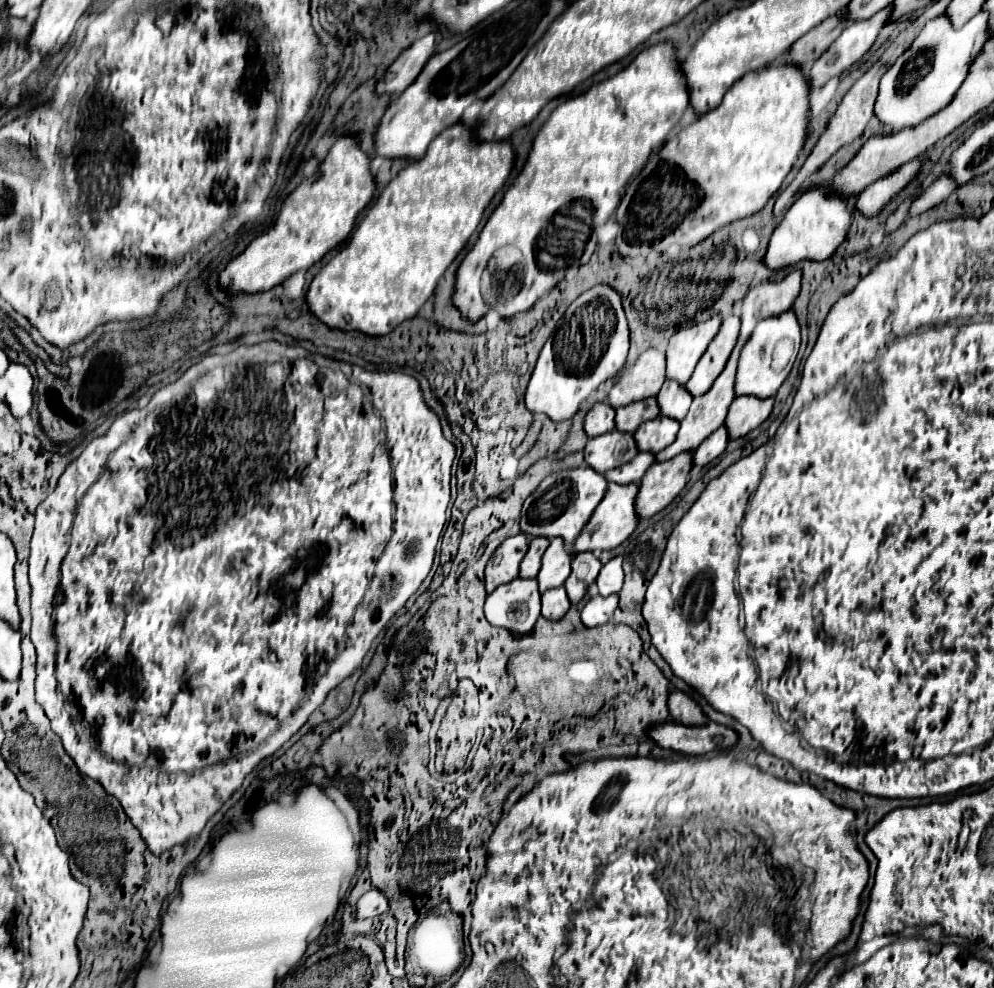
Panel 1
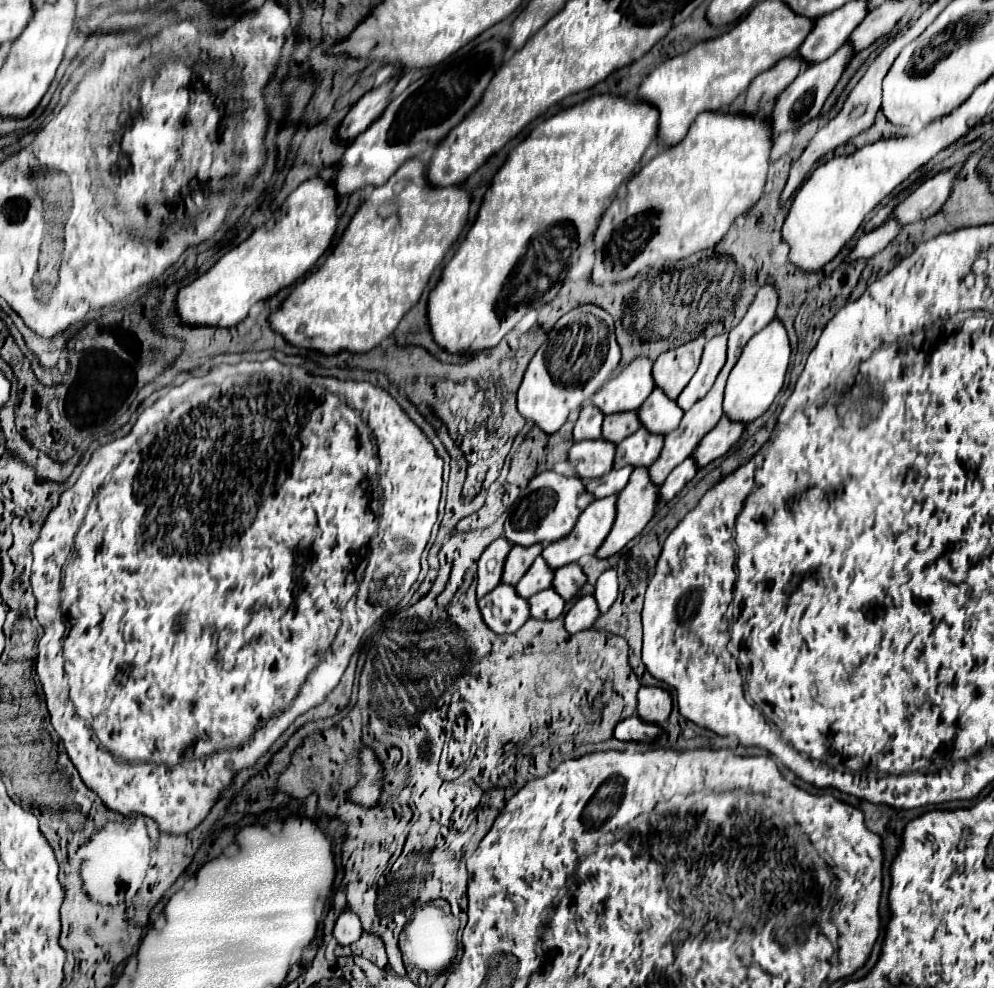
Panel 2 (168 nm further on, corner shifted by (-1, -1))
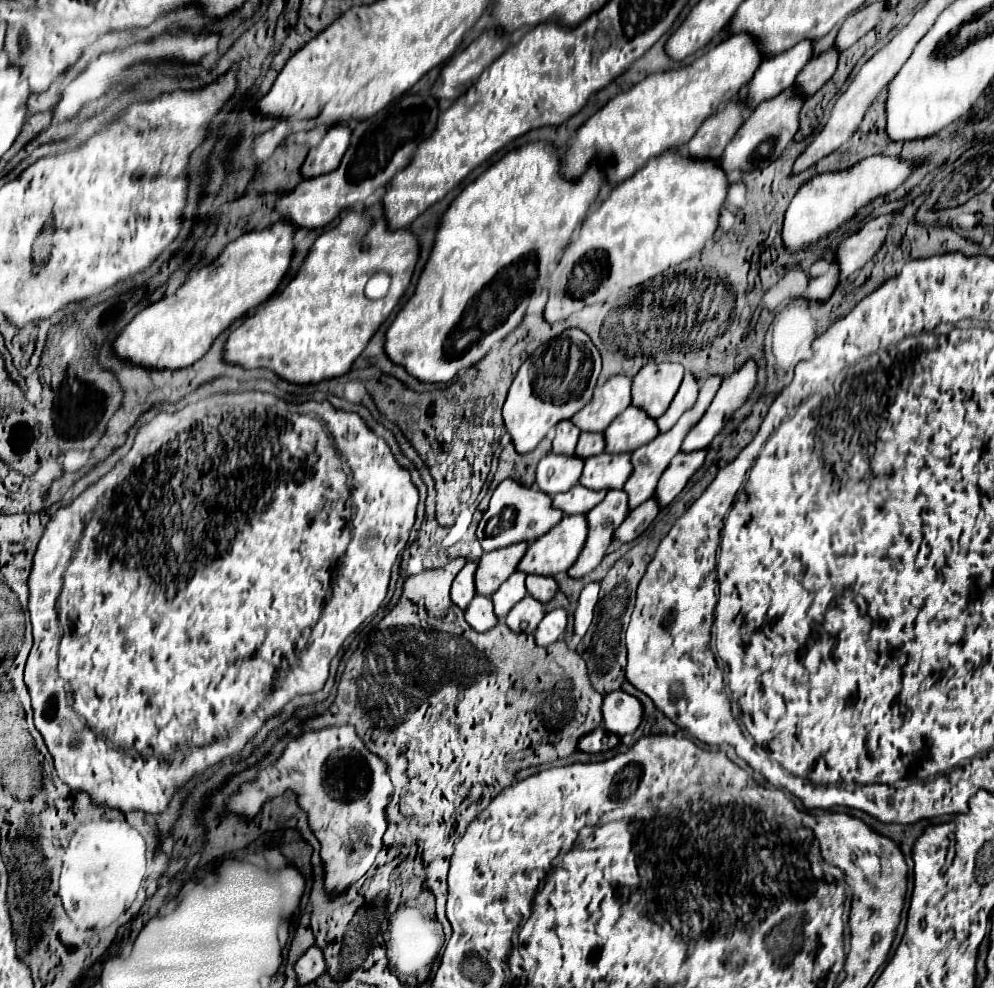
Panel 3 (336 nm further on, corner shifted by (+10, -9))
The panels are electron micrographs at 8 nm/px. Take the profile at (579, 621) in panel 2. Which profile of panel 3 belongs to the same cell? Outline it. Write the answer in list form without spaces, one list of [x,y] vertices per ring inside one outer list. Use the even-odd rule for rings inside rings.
[[[565,609],[549,611],[537,627],[537,633],[535,633],[537,645],[541,645],[541,647],[553,645],[555,641],[559,641],[563,637],[565,629],[567,629],[567,611]]]

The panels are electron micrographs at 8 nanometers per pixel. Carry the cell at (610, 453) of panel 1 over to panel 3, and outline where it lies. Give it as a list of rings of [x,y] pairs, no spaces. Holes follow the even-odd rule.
[[[547,455],[539,461],[535,485],[549,495],[569,491],[575,487],[583,473],[583,459],[577,455]]]

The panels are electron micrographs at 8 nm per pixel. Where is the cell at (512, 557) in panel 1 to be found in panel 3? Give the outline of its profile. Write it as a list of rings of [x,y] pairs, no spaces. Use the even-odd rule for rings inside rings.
[[[469,561],[453,581],[451,599],[461,609],[465,609],[475,597],[475,571],[477,571],[477,561]]]

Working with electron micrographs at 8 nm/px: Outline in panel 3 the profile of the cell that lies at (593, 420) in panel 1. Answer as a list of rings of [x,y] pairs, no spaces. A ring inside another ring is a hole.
[[[565,419],[563,423],[559,423],[557,431],[555,431],[555,439],[553,439],[553,451],[573,455],[575,447],[577,447],[579,433],[581,431],[571,423],[571,419]]]

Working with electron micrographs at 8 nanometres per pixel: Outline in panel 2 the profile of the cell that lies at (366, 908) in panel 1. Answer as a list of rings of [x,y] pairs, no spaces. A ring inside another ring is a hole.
[[[346,911],[342,913],[336,923],[334,923],[334,929],[332,929],[332,937],[336,939],[338,945],[350,945],[354,941],[358,941],[362,937],[362,927],[360,927],[360,919],[358,915]]]

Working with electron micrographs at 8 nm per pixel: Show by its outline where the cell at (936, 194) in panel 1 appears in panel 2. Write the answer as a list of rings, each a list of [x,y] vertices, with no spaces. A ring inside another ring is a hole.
[[[888,219],[882,227],[870,231],[870,233],[864,233],[858,239],[858,243],[852,247],[852,251],[848,253],[848,257],[844,261],[852,263],[852,261],[858,261],[858,259],[874,257],[898,235],[898,231],[900,231],[900,225],[894,219]]]

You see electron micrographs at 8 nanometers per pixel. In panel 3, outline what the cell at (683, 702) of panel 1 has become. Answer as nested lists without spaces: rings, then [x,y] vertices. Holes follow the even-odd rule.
[[[611,691],[603,701],[605,729],[615,735],[635,733],[643,719],[643,705],[637,697],[625,691]]]

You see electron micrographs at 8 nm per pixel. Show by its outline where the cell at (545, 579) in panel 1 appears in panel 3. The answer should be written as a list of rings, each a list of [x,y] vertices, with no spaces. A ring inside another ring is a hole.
[[[515,571],[491,597],[493,607],[495,607],[495,615],[499,615],[499,619],[505,619],[507,613],[515,607],[515,603],[519,603],[525,595],[527,595],[527,587],[525,587],[525,573],[523,571]]]

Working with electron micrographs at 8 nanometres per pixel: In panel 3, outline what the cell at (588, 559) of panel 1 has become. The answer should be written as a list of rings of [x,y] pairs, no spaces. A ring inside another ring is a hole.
[[[527,575],[527,591],[531,597],[541,601],[543,605],[549,603],[555,593],[559,591],[559,583],[553,577],[543,577],[543,575]]]

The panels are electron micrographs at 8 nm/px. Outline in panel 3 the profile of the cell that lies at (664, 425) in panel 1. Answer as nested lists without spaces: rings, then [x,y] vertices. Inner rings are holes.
[[[603,453],[595,455],[591,459],[585,459],[585,469],[583,469],[583,487],[591,489],[621,489],[627,479],[631,477],[633,465],[631,465],[631,453]]]

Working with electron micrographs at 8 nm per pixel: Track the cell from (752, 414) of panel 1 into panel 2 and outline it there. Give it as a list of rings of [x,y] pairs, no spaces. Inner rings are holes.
[[[722,417],[718,425],[712,427],[712,431],[706,437],[702,437],[702,443],[698,443],[698,447],[692,451],[690,457],[694,459],[696,467],[702,469],[714,459],[722,457],[740,439],[742,431],[744,423],[732,423],[728,417]]]

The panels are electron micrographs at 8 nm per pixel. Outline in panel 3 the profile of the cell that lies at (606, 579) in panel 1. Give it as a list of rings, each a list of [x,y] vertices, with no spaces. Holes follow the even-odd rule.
[[[589,583],[581,591],[581,597],[579,597],[577,609],[575,609],[575,635],[577,637],[581,637],[593,621],[595,605],[597,605],[597,599],[599,599],[597,595],[599,595],[599,583]]]

